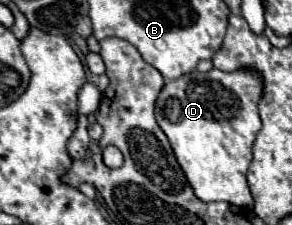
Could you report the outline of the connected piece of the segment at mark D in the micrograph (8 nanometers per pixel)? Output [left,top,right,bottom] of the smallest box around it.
[156,68,264,206]

